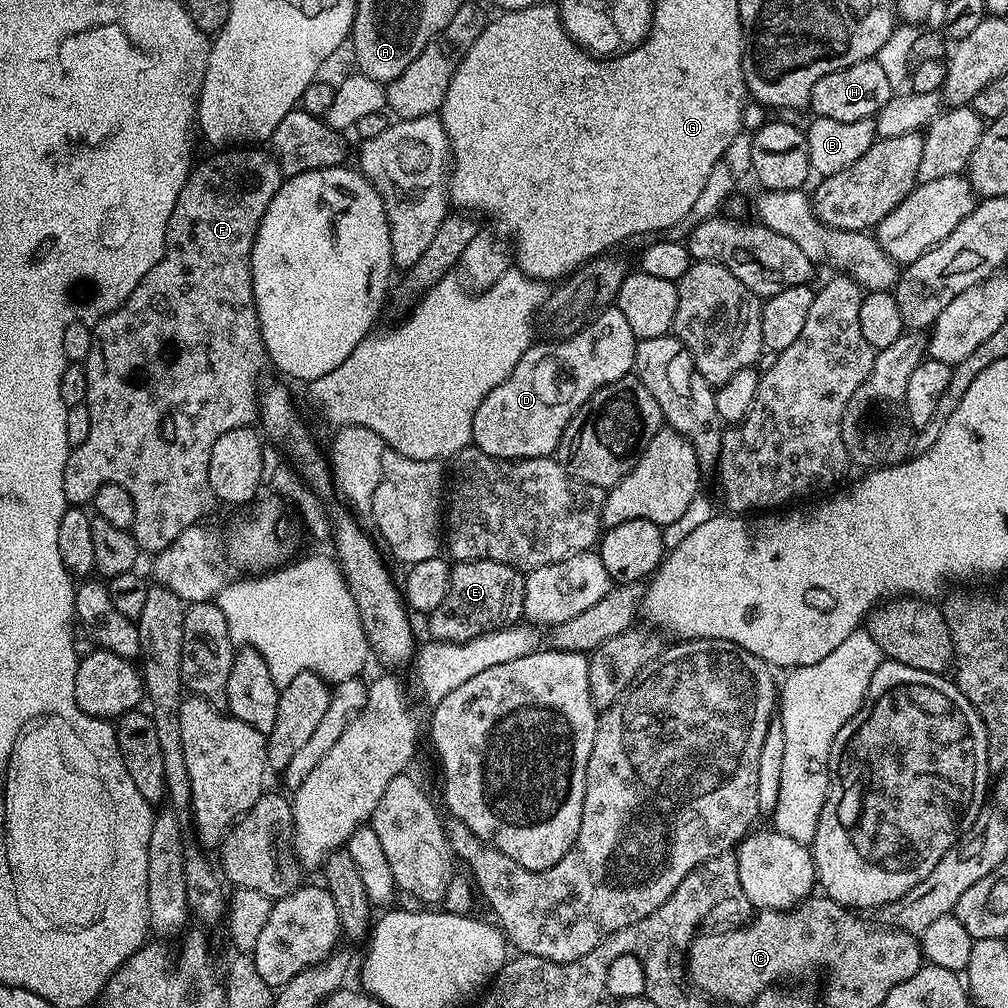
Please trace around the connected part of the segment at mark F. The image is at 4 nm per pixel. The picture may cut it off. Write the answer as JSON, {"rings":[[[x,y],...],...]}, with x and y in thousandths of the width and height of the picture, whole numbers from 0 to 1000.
{"rings":[[[238,145],[233,149],[218,149],[215,155],[207,157],[203,163],[195,162],[193,166],[187,172],[187,180],[181,185],[177,200],[173,204],[173,212],[169,212],[169,220],[165,224],[165,244],[161,256],[149,268],[149,272],[145,272],[145,276],[141,276],[141,280],[136,286],[131,289],[129,296],[125,296],[125,300],[121,305],[115,307],[114,310],[105,312],[97,318],[90,322],[91,326],[91,342],[89,343],[89,351],[81,358],[81,364],[85,371],[85,400],[89,407],[89,432],[86,433],[85,438],[81,438],[81,442],[70,445],[67,449],[67,457],[65,458],[65,466],[62,474],[62,486],[65,490],[68,501],[83,502],[86,501],[93,494],[93,490],[97,490],[97,486],[106,480],[116,480],[121,482],[121,486],[126,486],[129,494],[133,494],[133,518],[130,522],[130,530],[134,534],[135,539],[140,542],[151,540],[150,547],[152,549],[165,546],[165,542],[169,542],[173,538],[173,534],[177,534],[177,530],[181,530],[181,526],[185,526],[189,520],[198,520],[201,517],[201,512],[209,506],[210,503],[215,503],[216,497],[214,491],[208,486],[208,446],[212,446],[212,438],[216,435],[220,435],[220,431],[224,431],[224,427],[232,427],[233,425],[244,425],[253,422],[256,417],[256,384],[254,380],[258,377],[258,372],[262,369],[262,361],[267,360],[266,350],[262,347],[262,336],[258,330],[258,316],[254,311],[254,301],[252,300],[252,288],[250,287],[250,245],[252,244],[252,236],[256,232],[256,224],[260,220],[260,216],[264,212],[264,204],[268,204],[268,200],[272,196],[272,192],[276,192],[278,184],[280,182],[280,172],[278,164],[274,162],[273,155],[267,153],[265,150],[257,151],[259,148],[254,145]]]}

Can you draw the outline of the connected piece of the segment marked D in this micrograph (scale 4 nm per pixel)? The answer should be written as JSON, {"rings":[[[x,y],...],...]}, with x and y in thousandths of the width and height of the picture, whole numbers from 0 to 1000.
{"rings":[[[603,304],[600,310],[594,310],[595,309],[592,309],[590,313],[584,316],[583,320],[580,321],[574,329],[568,331],[568,333],[557,336],[555,339],[544,339],[548,341],[536,341],[536,339],[529,340],[528,344],[522,347],[522,351],[518,351],[514,363],[510,363],[508,370],[494,383],[490,383],[490,387],[486,387],[486,391],[482,391],[482,395],[478,395],[478,399],[470,411],[470,423],[468,424],[469,441],[477,444],[482,450],[498,456],[522,456],[547,453],[549,449],[551,449],[553,442],[556,441],[556,436],[562,427],[562,423],[570,415],[571,410],[579,404],[579,400],[581,400],[581,398],[593,387],[597,387],[601,383],[613,379],[618,373],[622,373],[628,368],[632,338],[629,327],[625,327],[625,322],[621,319],[621,314],[618,313],[617,308],[613,308],[610,304]]]}

